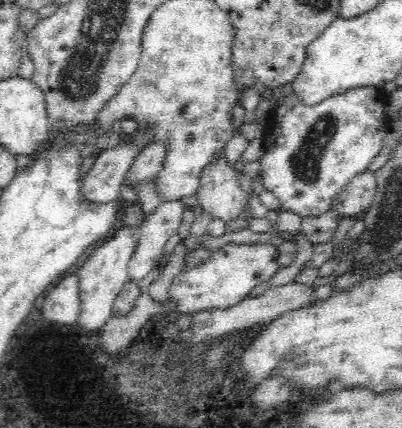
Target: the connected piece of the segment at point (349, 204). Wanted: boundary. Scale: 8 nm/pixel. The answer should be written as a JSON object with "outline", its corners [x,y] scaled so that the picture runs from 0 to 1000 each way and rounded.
{"outline":[[[910,400],[896,404],[861,432],[861,442],[828,470],[826,486],[838,488],[863,507],[900,498],[920,484],[920,470],[933,451],[933,404]]]}

